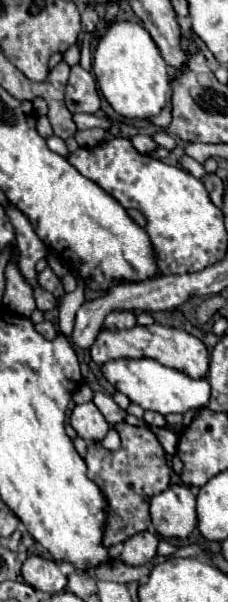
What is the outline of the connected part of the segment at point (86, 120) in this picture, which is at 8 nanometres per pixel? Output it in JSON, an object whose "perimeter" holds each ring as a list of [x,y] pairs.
{"perimeter":[[[78,112],[78,114],[72,114],[72,120],[74,120],[74,124],[76,124],[78,130],[96,128],[96,126],[110,128],[110,120],[102,120],[98,116],[94,116],[94,114],[82,114],[82,112]]]}

